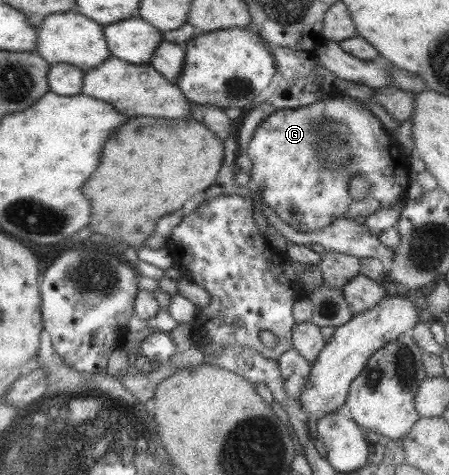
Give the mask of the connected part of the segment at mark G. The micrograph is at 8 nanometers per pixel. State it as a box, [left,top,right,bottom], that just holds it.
[243,95,410,232]

